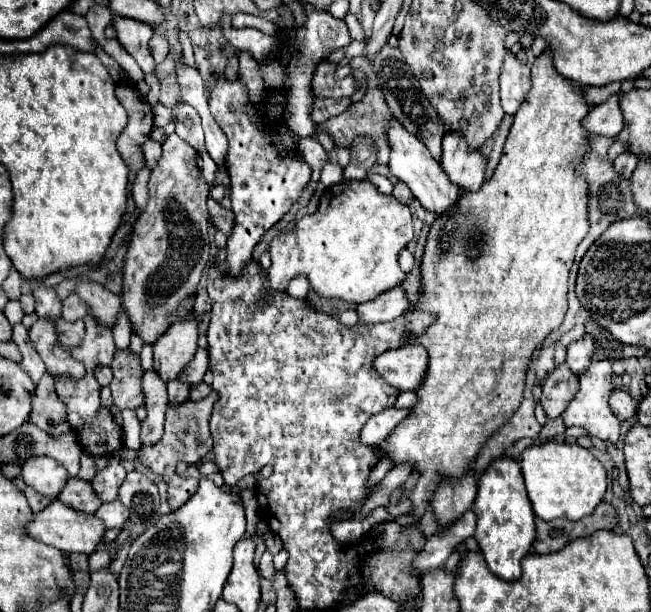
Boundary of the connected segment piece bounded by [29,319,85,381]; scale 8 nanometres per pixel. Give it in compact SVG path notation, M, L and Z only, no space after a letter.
M37 319L29 329L29 341L43 359L47 373L55 379L69 375L73 381L79 381L85 375L85 367L61 349L55 333L55 321Z

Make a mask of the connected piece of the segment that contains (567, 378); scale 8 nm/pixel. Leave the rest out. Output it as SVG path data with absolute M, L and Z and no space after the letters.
M567 363L557 365L547 375L547 379L543 381L541 407L545 409L549 419L555 419L565 411L565 407L569 405L569 399L573 397L573 391L577 391L577 383L579 383L579 375L573 375Z

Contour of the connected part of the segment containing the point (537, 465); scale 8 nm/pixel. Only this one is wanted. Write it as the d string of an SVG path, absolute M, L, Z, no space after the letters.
M545 441L527 447L521 455L521 473L533 505L533 513L545 521L557 517L577 521L591 515L607 489L605 467L591 455L589 449L577 443Z

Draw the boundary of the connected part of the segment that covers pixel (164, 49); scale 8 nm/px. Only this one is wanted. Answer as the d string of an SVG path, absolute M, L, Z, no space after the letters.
M153 33L151 41L149 41L149 51L151 51L151 55L153 55L155 63L161 63L161 61L167 57L167 53L169 53L167 39L165 39L165 37L161 37L161 35L157 35L157 33Z

